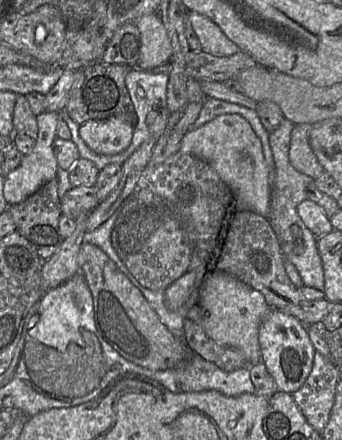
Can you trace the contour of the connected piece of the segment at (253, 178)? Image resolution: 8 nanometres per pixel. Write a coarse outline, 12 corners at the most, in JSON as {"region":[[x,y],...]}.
{"region":[[245,118],[189,129],[206,161],[239,209],[268,216],[273,170]]}

